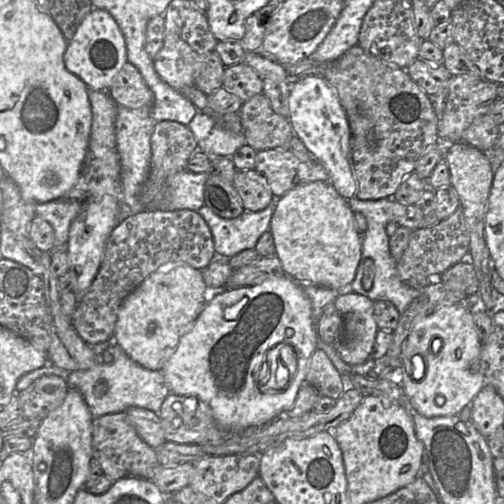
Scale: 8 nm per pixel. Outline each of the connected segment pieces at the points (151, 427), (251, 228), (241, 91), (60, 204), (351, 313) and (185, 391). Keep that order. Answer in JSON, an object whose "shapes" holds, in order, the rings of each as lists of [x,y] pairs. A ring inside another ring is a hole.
{"shapes":[[[[131,407],[126,413],[138,435],[150,447],[157,448],[166,442],[159,413],[139,407]]],[[[280,197],[261,211],[245,211],[234,219],[216,215],[207,205],[196,212],[210,228],[216,256],[230,259],[246,249],[254,249],[258,239],[270,228],[272,215]]],[[[244,62],[226,67],[223,87],[237,95],[243,102],[263,93],[263,80]]],[[[66,198],[36,204],[35,214],[46,220],[54,229],[55,251],[66,250],[71,223],[81,212],[83,203]]],[[[357,293],[338,295],[334,303],[344,318],[343,338],[335,349],[346,364],[362,364],[370,358],[378,332],[374,303]]],[[[283,275],[280,277],[269,278],[261,284],[255,286],[218,290],[215,296],[207,301],[190,330],[182,335],[176,351],[169,358],[161,372],[166,380],[170,393],[179,396],[193,396],[197,400],[204,402],[211,409],[213,418],[221,429],[227,432],[237,432],[249,427],[263,426],[280,416],[285,416],[285,413],[294,405],[301,386],[306,383],[305,378],[308,370],[308,363],[312,354],[318,348],[318,342],[319,337],[312,319],[312,305],[310,299],[306,295],[303,286],[300,283],[287,275]],[[285,344],[292,346],[296,354],[296,371],[294,377],[291,381],[289,381],[287,387],[282,392],[263,393],[259,388],[259,373],[264,361],[267,359],[268,351],[275,348],[277,345]]]]}

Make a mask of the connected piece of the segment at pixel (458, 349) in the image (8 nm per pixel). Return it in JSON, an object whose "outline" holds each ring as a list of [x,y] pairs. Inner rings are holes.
{"outline":[[[466,304],[442,307],[415,324],[402,344],[402,392],[412,408],[425,418],[457,416],[487,385],[482,373],[471,372],[471,365],[479,357],[482,347],[473,313]],[[434,339],[441,341],[437,353],[430,350]],[[415,355],[421,356],[425,363],[425,375],[420,381],[412,378],[411,362]]]}

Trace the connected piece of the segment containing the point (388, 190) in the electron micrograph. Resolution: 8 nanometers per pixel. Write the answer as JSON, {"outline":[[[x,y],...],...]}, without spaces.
{"outline":[[[359,45],[351,47],[336,61],[326,64],[324,79],[334,89],[343,106],[351,131],[352,165],[357,184],[355,197],[360,200],[393,198],[402,181],[415,171],[419,159],[440,142],[431,98],[405,69],[384,62]]]}

